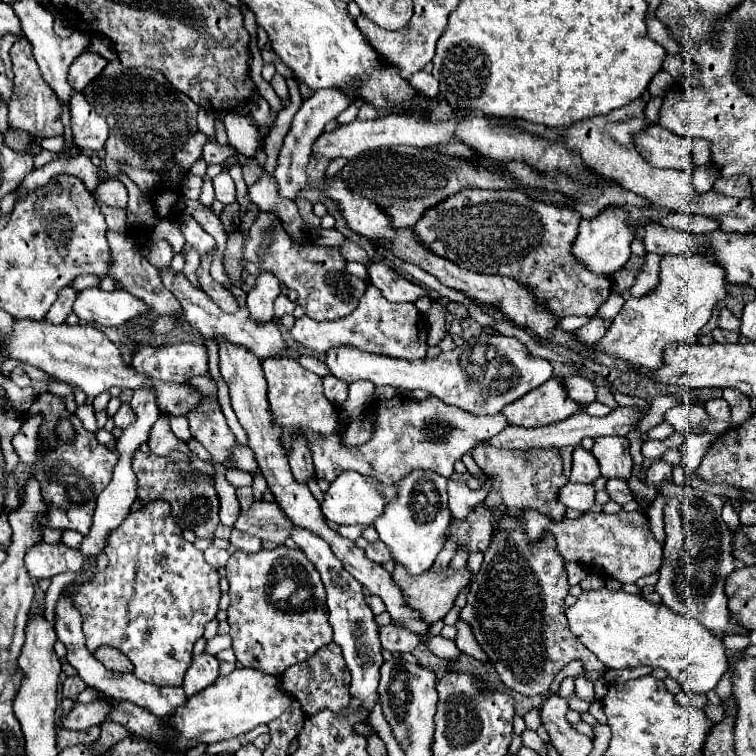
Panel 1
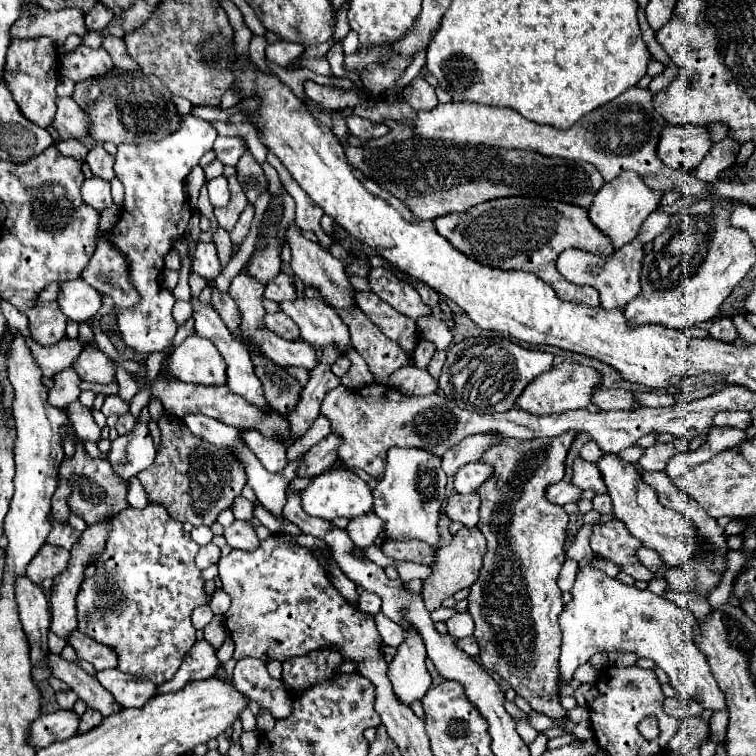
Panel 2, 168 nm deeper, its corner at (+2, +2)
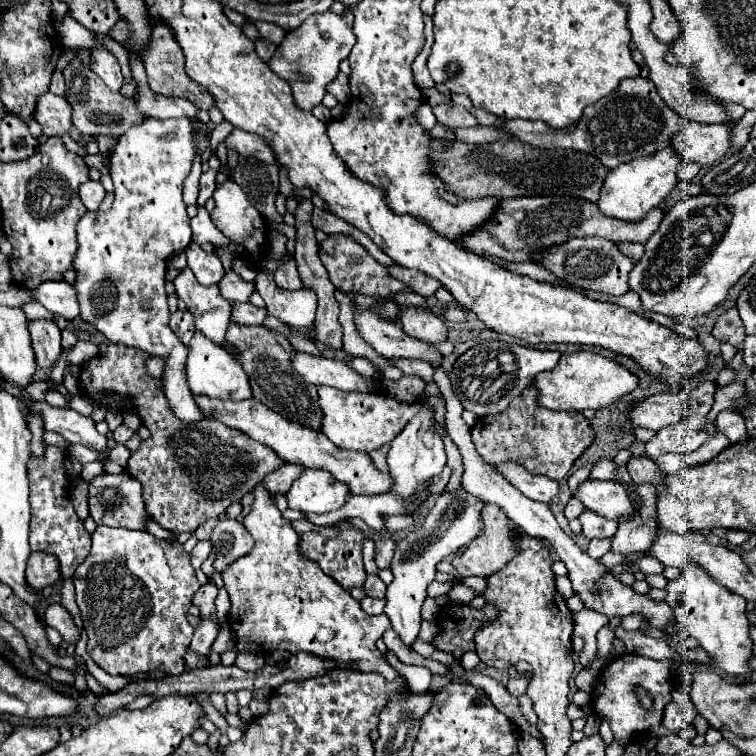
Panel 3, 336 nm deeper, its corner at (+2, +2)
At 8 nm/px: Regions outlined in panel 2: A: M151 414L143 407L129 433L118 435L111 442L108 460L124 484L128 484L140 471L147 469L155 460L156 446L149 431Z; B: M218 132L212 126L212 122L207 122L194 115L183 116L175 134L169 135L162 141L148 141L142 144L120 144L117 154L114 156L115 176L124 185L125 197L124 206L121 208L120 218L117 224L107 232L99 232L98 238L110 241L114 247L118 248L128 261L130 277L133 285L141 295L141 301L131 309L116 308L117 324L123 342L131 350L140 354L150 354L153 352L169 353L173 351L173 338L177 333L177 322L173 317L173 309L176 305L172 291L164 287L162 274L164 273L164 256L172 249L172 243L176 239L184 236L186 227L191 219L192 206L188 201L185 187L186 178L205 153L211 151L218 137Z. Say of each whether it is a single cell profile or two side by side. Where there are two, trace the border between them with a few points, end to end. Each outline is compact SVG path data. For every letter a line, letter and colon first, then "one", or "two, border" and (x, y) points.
A: one
B: one

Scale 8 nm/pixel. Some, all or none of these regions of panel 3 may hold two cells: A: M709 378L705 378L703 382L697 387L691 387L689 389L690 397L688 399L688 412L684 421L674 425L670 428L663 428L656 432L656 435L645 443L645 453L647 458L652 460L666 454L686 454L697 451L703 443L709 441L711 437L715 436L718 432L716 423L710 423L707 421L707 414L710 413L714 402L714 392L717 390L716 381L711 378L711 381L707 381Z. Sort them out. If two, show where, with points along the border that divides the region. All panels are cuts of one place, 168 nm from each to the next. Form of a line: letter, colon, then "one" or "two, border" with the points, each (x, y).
A: one

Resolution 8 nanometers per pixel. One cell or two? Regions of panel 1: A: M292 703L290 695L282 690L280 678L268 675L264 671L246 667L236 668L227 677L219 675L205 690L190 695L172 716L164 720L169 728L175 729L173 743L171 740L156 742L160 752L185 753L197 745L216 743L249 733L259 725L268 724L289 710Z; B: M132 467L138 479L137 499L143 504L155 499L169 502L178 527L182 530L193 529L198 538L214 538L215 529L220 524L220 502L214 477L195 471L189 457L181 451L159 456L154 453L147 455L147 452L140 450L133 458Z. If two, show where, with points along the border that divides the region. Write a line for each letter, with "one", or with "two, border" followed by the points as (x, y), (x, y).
A: one
B: one

